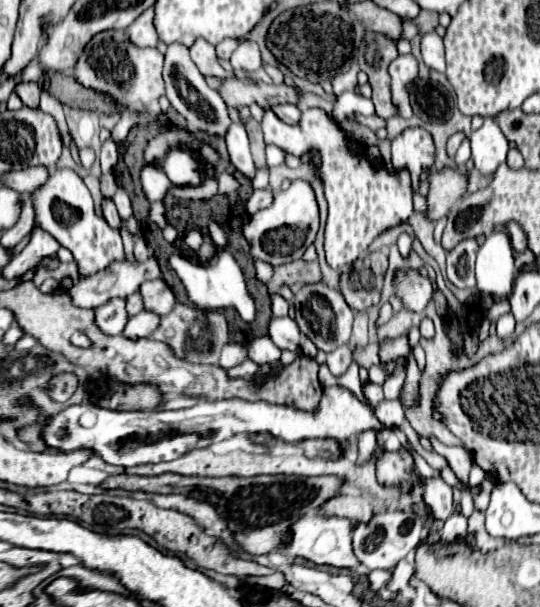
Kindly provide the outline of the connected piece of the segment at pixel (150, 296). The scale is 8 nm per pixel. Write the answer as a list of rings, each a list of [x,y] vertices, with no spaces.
[[[164,280],[144,282],[140,286],[140,292],[142,292],[142,298],[144,298],[144,308],[152,310],[160,316],[170,314],[172,306],[176,306],[176,302],[178,302],[174,290]]]

